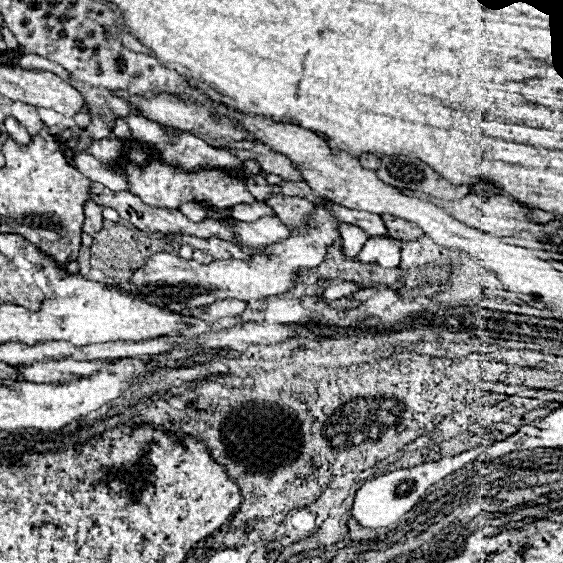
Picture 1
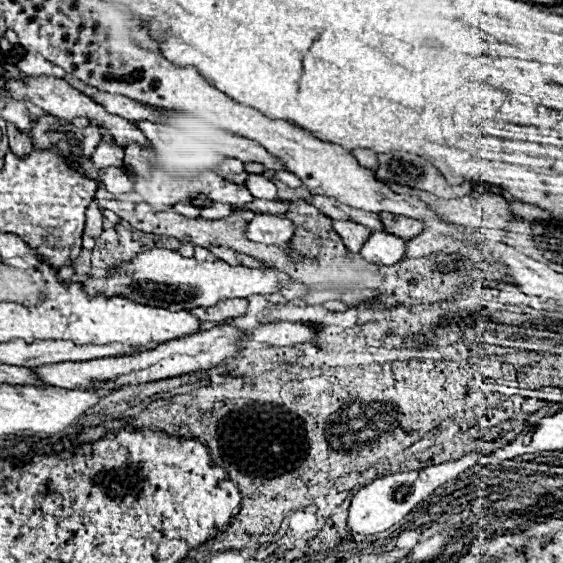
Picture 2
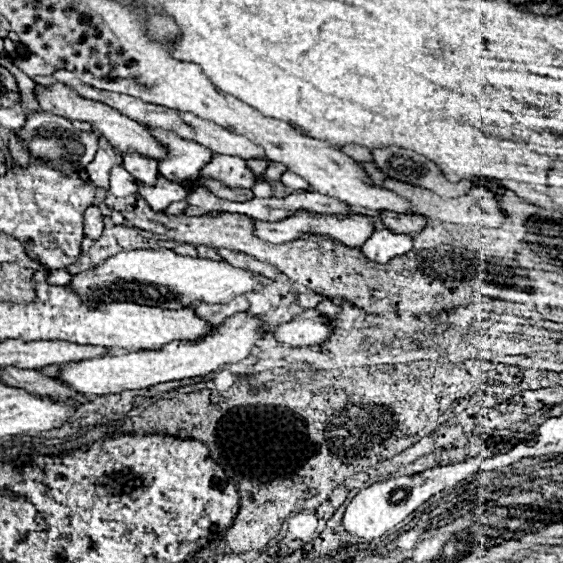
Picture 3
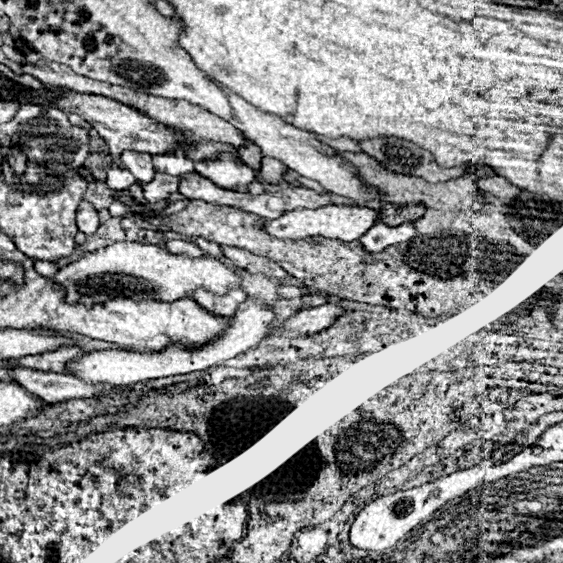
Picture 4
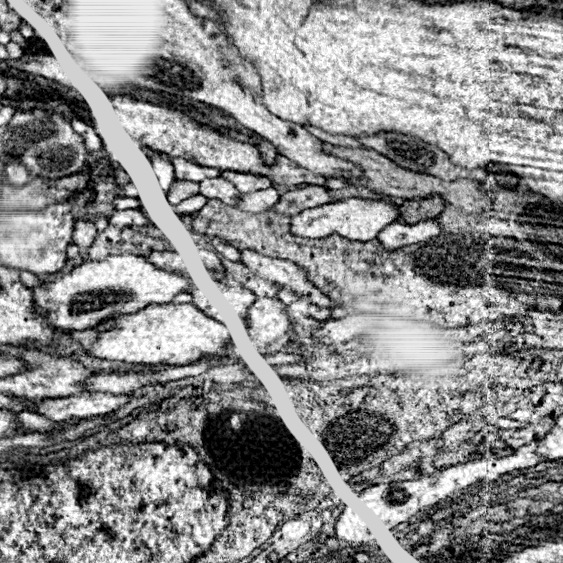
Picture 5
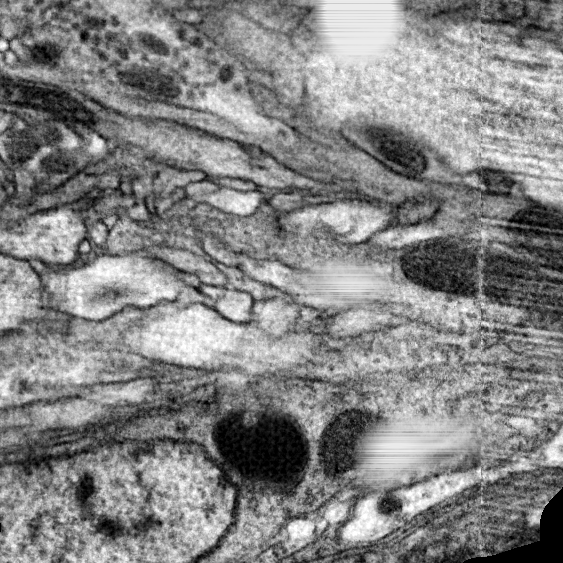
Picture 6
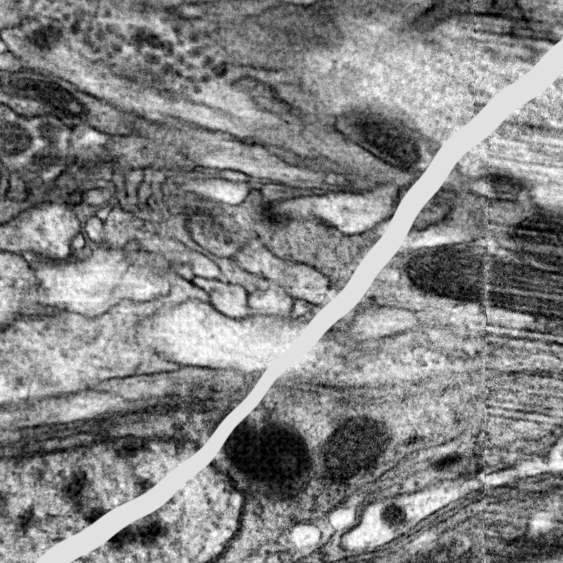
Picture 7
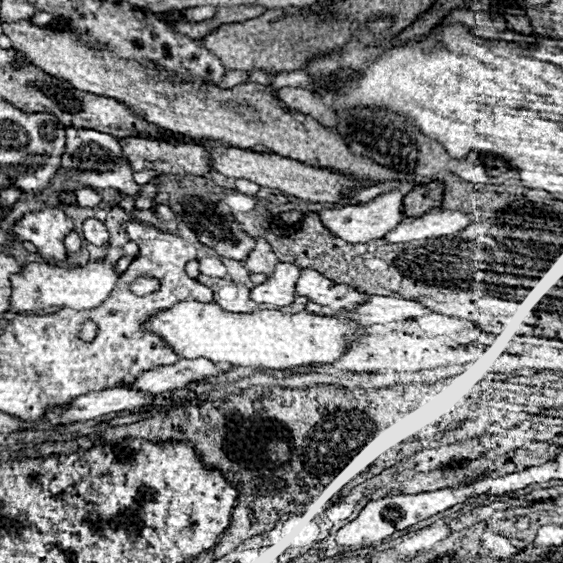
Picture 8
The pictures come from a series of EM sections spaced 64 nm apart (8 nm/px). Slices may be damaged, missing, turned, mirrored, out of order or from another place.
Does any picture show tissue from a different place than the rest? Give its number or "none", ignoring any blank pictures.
none

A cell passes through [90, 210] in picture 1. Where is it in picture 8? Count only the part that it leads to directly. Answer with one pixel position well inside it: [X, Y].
[95, 232]

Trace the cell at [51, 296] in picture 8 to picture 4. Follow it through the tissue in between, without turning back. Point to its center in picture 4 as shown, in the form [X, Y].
[139, 272]

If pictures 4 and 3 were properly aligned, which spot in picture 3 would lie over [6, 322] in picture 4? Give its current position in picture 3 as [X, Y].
[12, 331]

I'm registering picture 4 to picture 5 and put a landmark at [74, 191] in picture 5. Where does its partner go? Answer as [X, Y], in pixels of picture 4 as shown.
[77, 184]

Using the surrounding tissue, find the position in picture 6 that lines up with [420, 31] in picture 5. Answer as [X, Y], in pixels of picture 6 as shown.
[422, 34]

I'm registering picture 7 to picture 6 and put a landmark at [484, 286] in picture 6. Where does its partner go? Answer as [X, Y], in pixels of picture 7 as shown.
[490, 292]

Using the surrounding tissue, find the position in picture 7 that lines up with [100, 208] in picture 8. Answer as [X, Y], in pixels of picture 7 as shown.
[102, 208]

